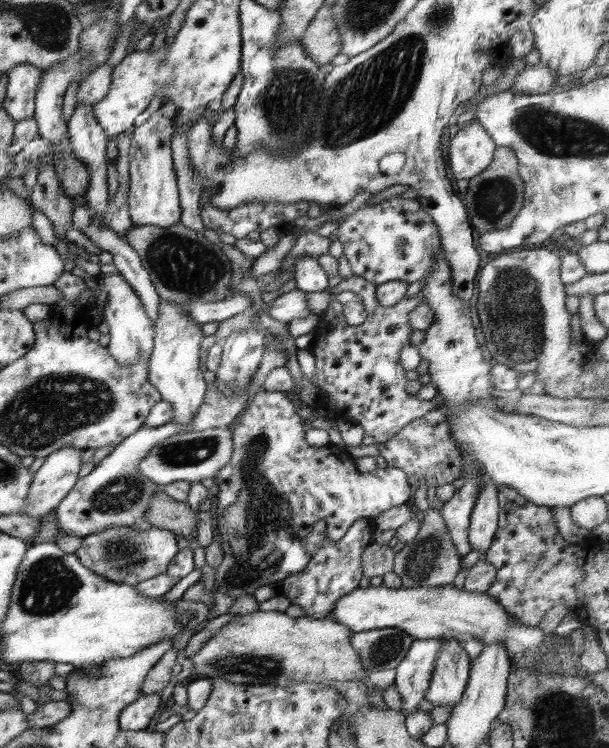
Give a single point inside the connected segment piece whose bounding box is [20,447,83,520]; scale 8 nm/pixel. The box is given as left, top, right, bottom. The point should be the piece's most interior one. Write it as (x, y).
(57, 476)

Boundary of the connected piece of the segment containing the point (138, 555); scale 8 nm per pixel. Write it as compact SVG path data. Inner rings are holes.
M113 526L94 534L83 537L80 548L75 555L80 562L92 572L107 578L112 582L119 582L136 586L158 574L167 572L170 562L178 554L177 536L164 528L152 526L146 531L131 529L131 526Z

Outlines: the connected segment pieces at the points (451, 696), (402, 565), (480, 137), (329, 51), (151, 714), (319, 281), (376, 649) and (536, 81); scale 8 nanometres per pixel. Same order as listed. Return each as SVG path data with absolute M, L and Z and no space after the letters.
M440 639L442 649L434 664L426 700L451 709L460 703L470 675L471 661L459 640Z
M436 503L430 504L430 508L425 510L425 515L421 515L420 521L421 529L417 537L410 544L405 544L403 549L395 554L393 571L400 576L406 588L452 585L456 574L461 570L462 556L458 554L451 541L439 506Z
M474 120L459 129L448 146L448 171L457 180L472 179L492 163L497 145Z
M324 4L320 7L299 41L319 65L330 63L341 51L341 34L337 29L331 5Z
M161 694L140 696L120 711L119 725L128 732L145 732L154 724L161 708Z
M306 255L296 264L291 286L304 293L323 292L329 286L329 278L317 257Z
M396 628L353 632L350 646L358 652L360 664L367 673L395 670L404 660L414 637Z
M542 64L526 65L516 76L514 92L522 94L546 94L552 90L557 81L557 76L548 67Z

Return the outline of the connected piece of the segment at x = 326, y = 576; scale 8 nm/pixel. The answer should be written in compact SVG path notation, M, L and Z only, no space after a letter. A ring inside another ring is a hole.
M367 518L356 520L336 543L325 542L325 530L324 521L316 521L311 526L308 536L303 540L303 547L310 555L310 562L300 572L288 575L279 584L279 593L288 597L291 604L301 606L306 618L326 618L339 598L360 586L360 578L363 575L362 553L369 544L373 543L375 528Z

